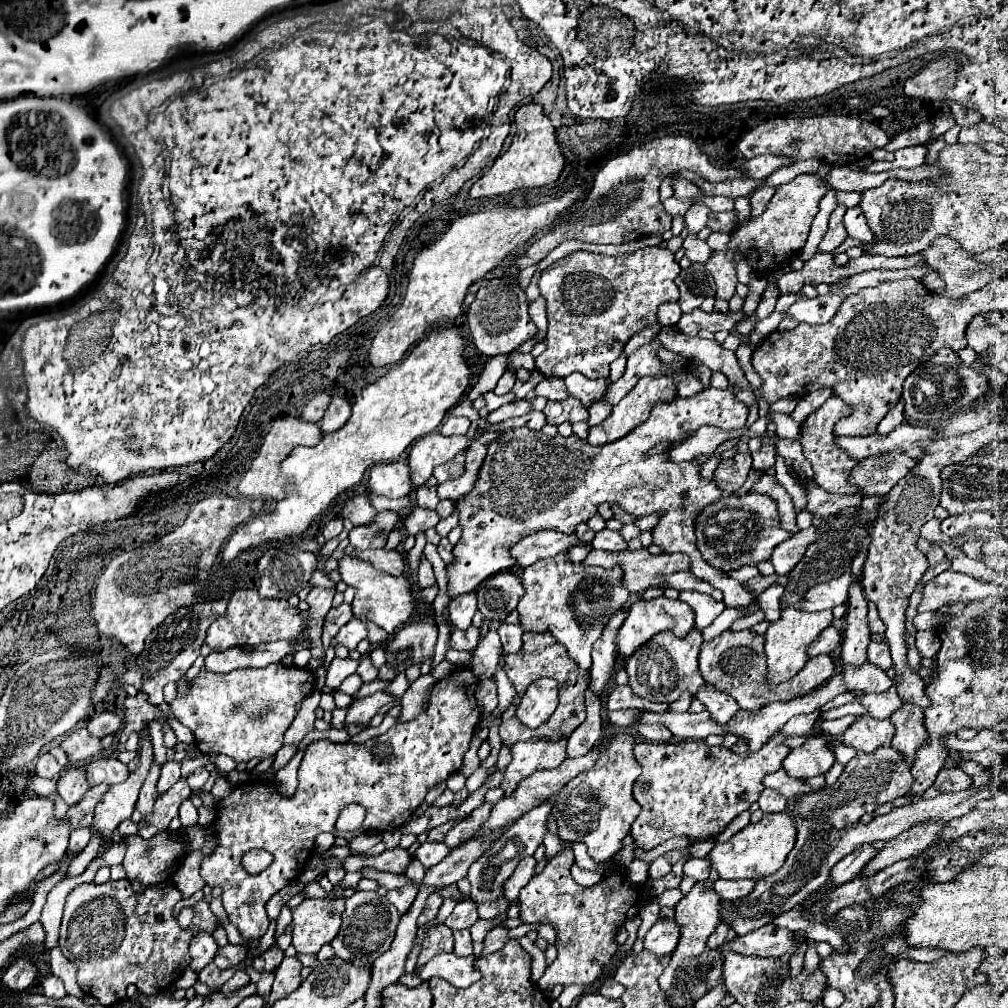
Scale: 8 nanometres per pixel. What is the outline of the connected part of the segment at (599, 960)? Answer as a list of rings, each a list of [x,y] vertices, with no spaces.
[[[572,849],[560,851],[556,857],[548,861],[542,873],[534,875],[530,883],[520,891],[520,919],[522,923],[544,923],[552,925],[556,929],[556,947],[558,947],[558,957],[548,965],[546,973],[538,981],[540,989],[554,987],[554,985],[590,985],[602,975],[602,967],[612,959],[612,953],[618,949],[616,943],[616,933],[618,929],[632,917],[636,917],[644,905],[652,899],[650,889],[646,885],[636,885],[628,879],[628,873],[624,867],[614,865],[608,875],[604,875],[598,885],[592,887],[582,887],[578,885],[572,875],[570,875],[570,865],[574,861]]]

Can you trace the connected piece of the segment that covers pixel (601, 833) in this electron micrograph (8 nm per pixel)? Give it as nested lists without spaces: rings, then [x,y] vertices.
[[[626,731],[614,733],[600,745],[598,763],[590,771],[574,777],[556,795],[558,803],[558,835],[566,841],[582,841],[588,847],[588,855],[596,861],[608,861],[622,849],[622,839],[628,835],[632,821],[640,813],[640,805],[632,797],[632,785],[640,775],[638,761],[632,755],[634,737]]]

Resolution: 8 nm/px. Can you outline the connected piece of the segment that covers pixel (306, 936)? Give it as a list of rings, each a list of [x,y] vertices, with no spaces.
[[[304,899],[292,909],[292,945],[298,953],[318,953],[324,943],[330,943],[340,929],[340,915],[346,899]]]

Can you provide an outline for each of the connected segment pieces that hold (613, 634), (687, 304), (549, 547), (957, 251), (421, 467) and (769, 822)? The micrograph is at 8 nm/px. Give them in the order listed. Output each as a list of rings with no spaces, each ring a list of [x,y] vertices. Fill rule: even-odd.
[[[618,611],[618,615],[614,615],[614,619],[610,619],[610,623],[606,625],[606,631],[602,631],[600,639],[594,643],[592,649],[592,669],[590,669],[590,689],[592,693],[596,693],[598,697],[602,697],[602,693],[606,691],[610,679],[612,679],[612,671],[614,671],[614,661],[616,661],[616,637],[618,637],[618,629],[622,625],[622,621],[626,619],[626,611]]]
[[[692,263],[690,267],[682,269],[680,275],[676,277],[676,285],[680,289],[678,305],[682,307],[684,313],[698,309],[706,297],[716,295],[714,281],[710,279],[706,267],[700,263]]]
[[[538,531],[534,535],[520,539],[514,547],[510,547],[510,555],[514,555],[516,565],[524,569],[530,563],[536,563],[538,559],[554,557],[572,545],[584,545],[584,543],[578,541],[576,535],[562,535],[558,531]]]
[[[936,237],[934,245],[920,251],[926,265],[932,267],[948,285],[946,297],[962,297],[994,281],[992,265],[976,261],[974,253],[962,251],[954,239]]]
[[[438,431],[420,437],[408,451],[408,467],[412,473],[412,485],[420,487],[426,483],[426,479],[430,479],[432,469],[436,465],[442,465],[446,461],[450,461],[458,451],[464,451],[470,445],[472,439],[468,437],[444,437]]]
[[[786,811],[764,815],[758,823],[746,825],[726,843],[716,843],[714,849],[708,853],[708,861],[722,879],[760,879],[764,875],[776,873],[784,865],[788,853],[794,847],[794,841],[796,827]]]

